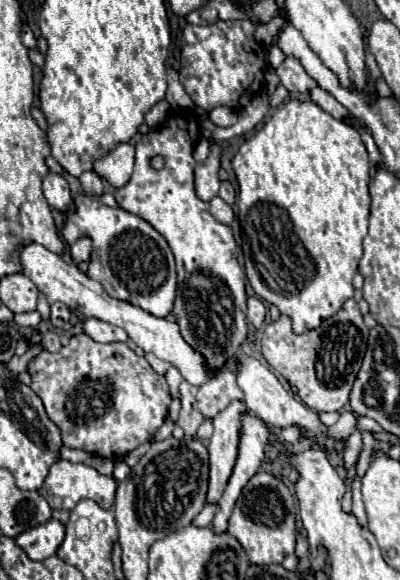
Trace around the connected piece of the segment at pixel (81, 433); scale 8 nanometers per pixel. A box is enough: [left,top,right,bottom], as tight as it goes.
[27,332,171,460]

